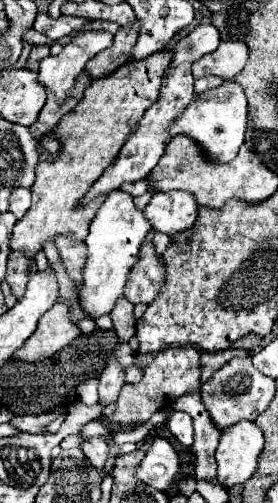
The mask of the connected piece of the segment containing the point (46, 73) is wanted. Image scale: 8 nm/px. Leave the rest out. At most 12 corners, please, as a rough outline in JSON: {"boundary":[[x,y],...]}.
{"boundary":[[77,34],[59,56],[41,60],[39,82],[61,104],[87,60],[113,34]]}

